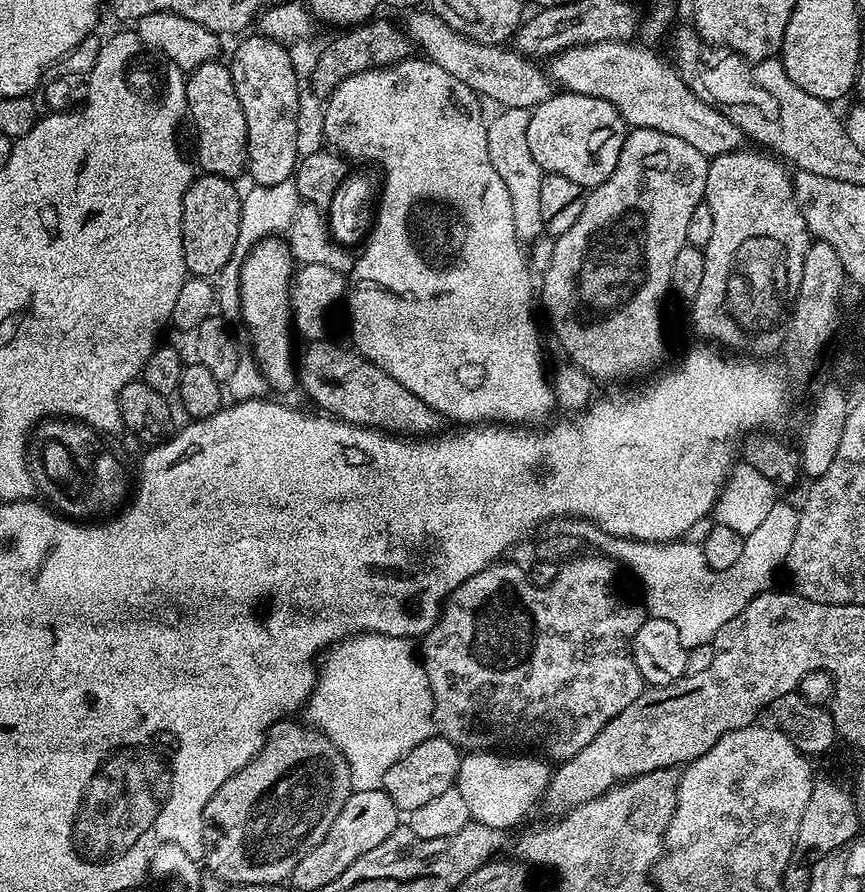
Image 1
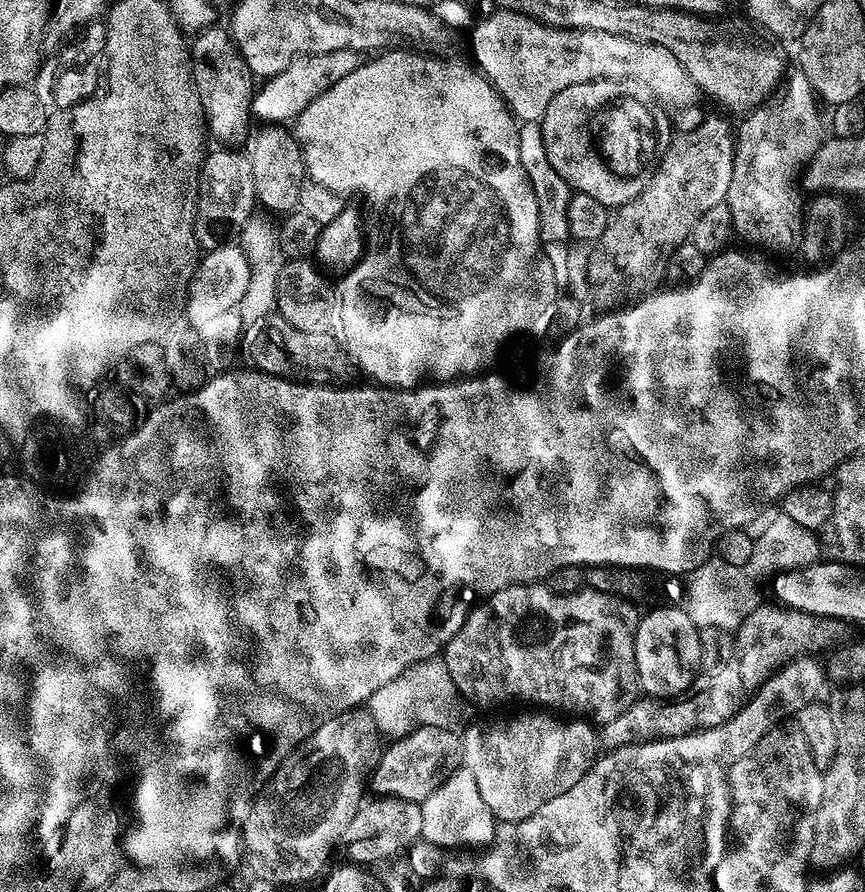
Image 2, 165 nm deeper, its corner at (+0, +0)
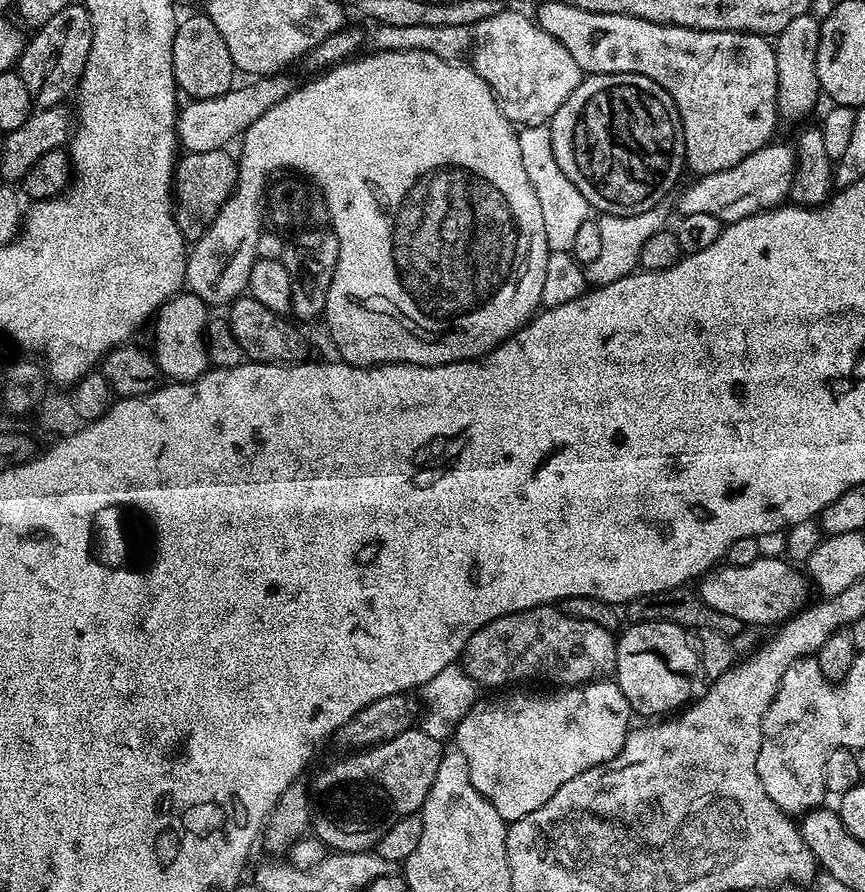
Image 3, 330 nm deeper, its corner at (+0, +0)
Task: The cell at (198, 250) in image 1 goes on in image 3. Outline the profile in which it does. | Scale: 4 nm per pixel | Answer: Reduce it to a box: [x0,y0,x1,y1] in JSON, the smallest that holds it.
[174,149,238,242]

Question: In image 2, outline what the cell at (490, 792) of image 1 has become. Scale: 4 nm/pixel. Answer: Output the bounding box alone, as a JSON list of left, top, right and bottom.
[458,710,598,822]

